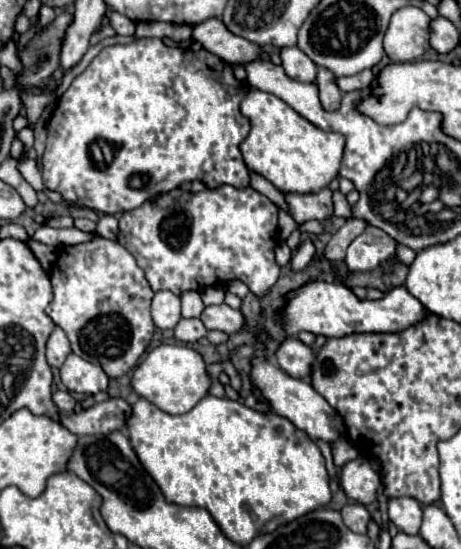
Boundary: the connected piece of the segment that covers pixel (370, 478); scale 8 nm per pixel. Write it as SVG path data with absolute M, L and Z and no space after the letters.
M356 458L340 468L340 484L350 498L366 506L376 500L380 478L366 458Z

